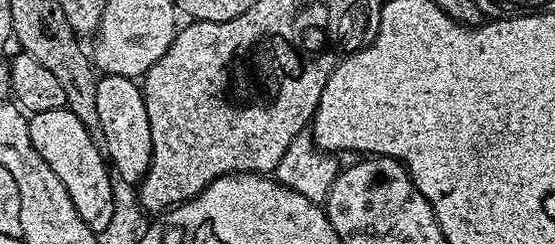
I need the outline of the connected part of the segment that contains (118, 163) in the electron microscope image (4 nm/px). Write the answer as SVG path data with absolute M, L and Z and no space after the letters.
M102 75L96 85L96 114L100 117L100 129L104 129L106 138L104 151L117 178L119 180L122 178L124 182L131 183L131 185L137 184L146 175L146 170L152 161L152 125L148 125L148 109L142 96L141 86L128 77Z

